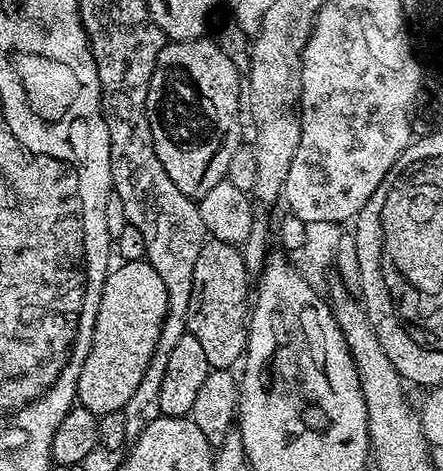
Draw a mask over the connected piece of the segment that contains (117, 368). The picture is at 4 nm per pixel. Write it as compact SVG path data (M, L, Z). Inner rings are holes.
M147 259L126 260L117 265L117 268L115 265L109 271L102 286L102 298L98 302L98 314L90 342L90 354L86 354L86 362L82 366L82 372L78 374L76 387L79 407L90 410L97 418L121 411L126 402L130 402L130 394L134 394L138 382L142 382L142 374L146 374L146 366L158 346L158 334L168 313L166 282L162 282L162 274L158 274L158 270L154 270L154 266L150 266Z

